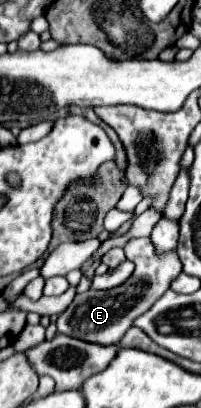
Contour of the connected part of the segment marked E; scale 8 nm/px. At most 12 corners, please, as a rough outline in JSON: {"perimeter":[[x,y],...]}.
{"perimeter":[[130,239],[134,275],[76,295],[58,333],[118,343],[182,273],[174,251]]}

